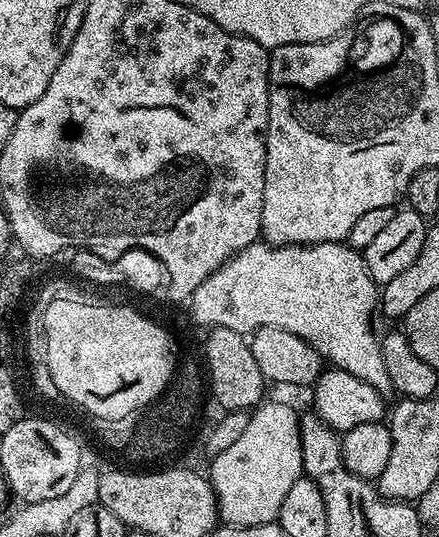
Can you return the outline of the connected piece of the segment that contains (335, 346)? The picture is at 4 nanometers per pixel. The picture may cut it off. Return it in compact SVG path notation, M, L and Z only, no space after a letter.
M257 242L243 248L237 256L225 264L198 290L194 290L190 311L200 324L208 324L209 329L225 328L245 334L256 332L266 326L278 326L278 330L290 330L298 334L333 368L341 368L362 382L370 382L374 390L381 394L393 391L390 374L386 372L386 361L382 358L380 336L372 333L372 311L378 308L378 286L366 270L363 255L347 243L305 244L303 246L273 246L267 242Z

